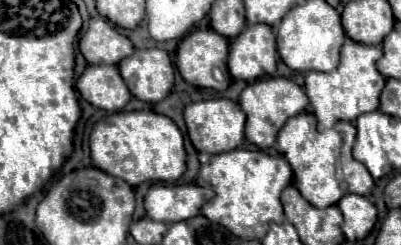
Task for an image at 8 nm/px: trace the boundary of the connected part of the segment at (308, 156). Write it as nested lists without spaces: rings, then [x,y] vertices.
[[[308,112],[292,116],[278,132],[278,150],[294,170],[294,184],[314,208],[328,208],[346,196],[346,192],[370,194],[374,178],[364,164],[352,158],[354,140],[356,128],[352,122],[338,122],[332,130],[318,132],[316,118]]]

